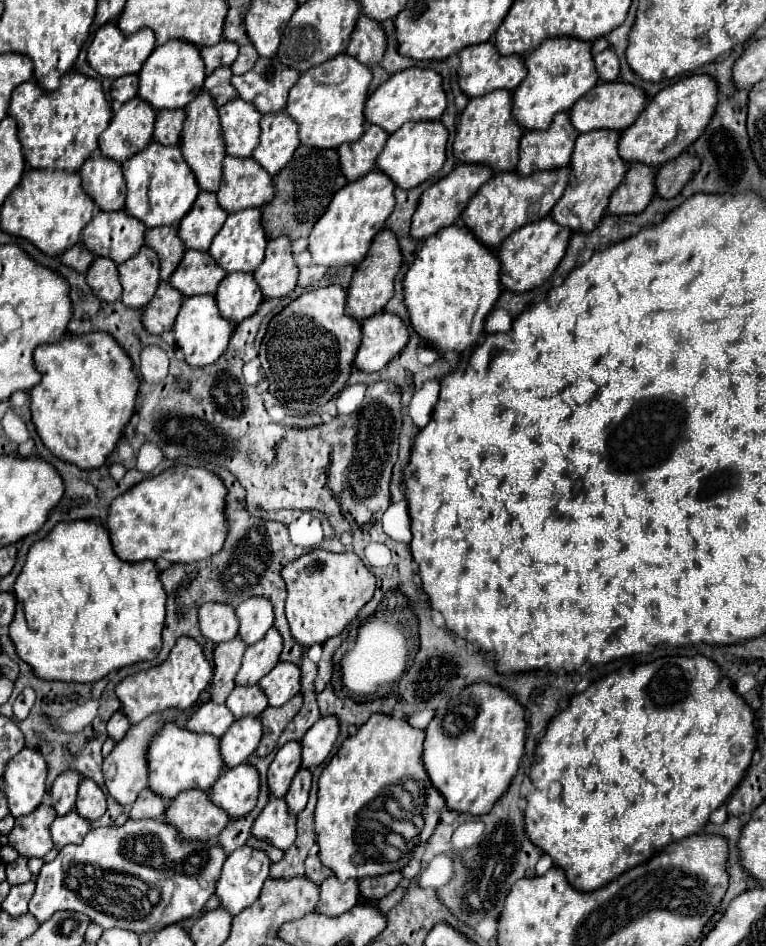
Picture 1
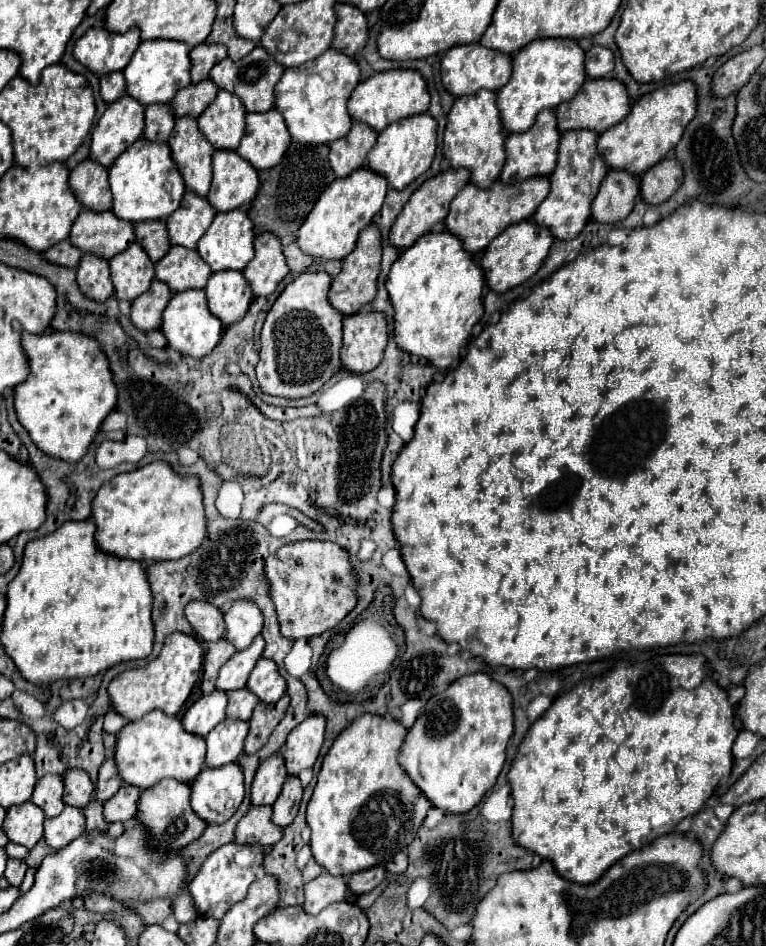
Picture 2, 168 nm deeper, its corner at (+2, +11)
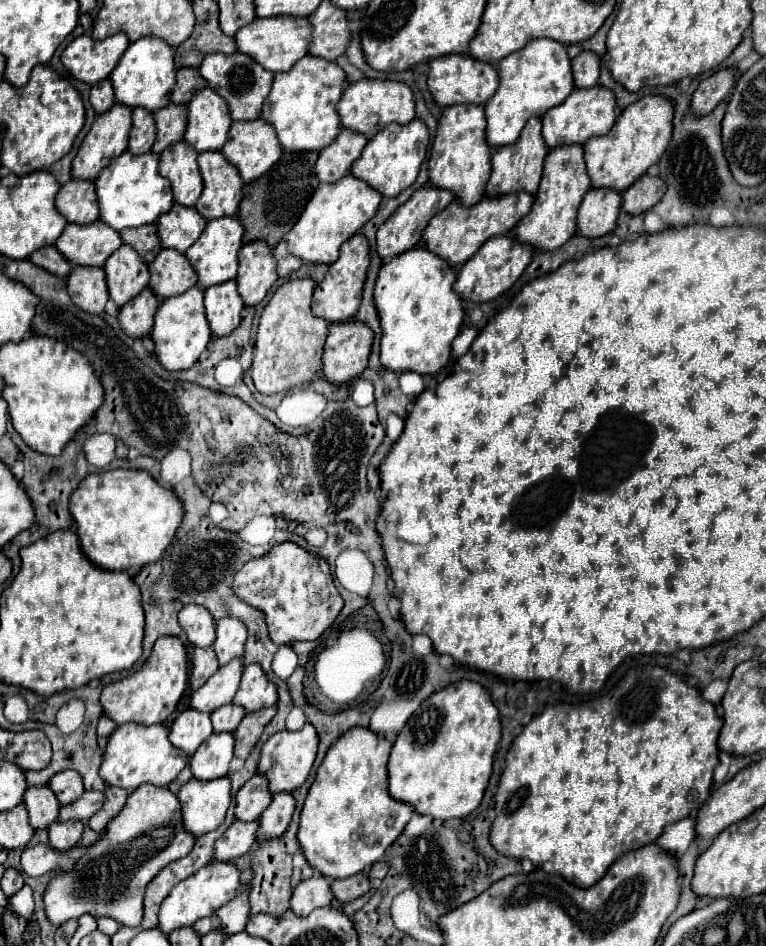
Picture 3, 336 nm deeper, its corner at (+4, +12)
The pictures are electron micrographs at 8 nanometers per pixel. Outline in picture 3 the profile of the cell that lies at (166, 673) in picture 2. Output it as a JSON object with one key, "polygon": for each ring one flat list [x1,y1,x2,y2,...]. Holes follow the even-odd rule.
{"polygon":[[159,637,159,641,155,641,153,645,147,663,137,673,105,685,101,693,101,705,105,715,117,721,119,725,129,721,143,723,143,725,163,723,165,719,171,717,187,687,189,667,191,665,189,665,189,653,185,643,179,637]]}

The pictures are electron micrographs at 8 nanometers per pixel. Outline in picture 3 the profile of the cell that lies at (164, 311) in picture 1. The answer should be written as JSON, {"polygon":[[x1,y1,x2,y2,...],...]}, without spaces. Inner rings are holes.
{"polygon":[[145,287,133,301,121,307,117,317,121,329,133,339,147,337,151,333,157,307,159,307,159,299,155,297,155,293,151,293,149,287]]}

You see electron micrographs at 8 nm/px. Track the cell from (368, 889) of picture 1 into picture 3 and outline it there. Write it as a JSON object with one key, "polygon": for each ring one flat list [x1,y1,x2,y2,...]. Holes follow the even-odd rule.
{"polygon":[[359,873,359,875,347,877,347,879,335,879,331,883,331,889,333,889,335,899,349,903,369,891,369,877,365,873]]}

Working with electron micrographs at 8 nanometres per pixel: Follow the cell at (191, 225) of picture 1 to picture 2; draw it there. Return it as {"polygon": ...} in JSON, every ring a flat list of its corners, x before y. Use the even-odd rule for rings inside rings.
{"polygon":[[185,192,181,206,165,222,171,244,195,248,199,238,211,226,213,218,215,214,209,210,209,202,205,202,205,198]]}

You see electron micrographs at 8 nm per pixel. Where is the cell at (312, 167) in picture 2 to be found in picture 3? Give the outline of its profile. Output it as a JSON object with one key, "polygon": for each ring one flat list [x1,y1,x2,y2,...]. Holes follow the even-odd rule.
{"polygon":[[285,151,281,161,275,167,271,167,259,179,245,183,243,201,241,201,239,213,237,213,237,217,245,229,243,243,263,239,265,243,275,247,285,237,285,233,291,231,291,227,295,225,295,221,299,219,307,201,311,199,313,191,319,185,319,179,315,177,315,171,313,171,317,157,319,157,319,153,315,153,315,151,297,151,297,153]]}

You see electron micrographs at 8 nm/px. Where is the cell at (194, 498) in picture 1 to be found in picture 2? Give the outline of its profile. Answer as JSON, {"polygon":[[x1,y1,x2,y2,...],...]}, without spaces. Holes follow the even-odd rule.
{"polygon":[[157,460,133,472,117,474,107,480,91,502,91,520,95,522,95,542,99,550,139,562,157,562,157,560,177,560,191,554,197,546,201,546,201,538,205,536,205,512,201,488,197,486,197,478,181,478,171,470,169,464]]}

